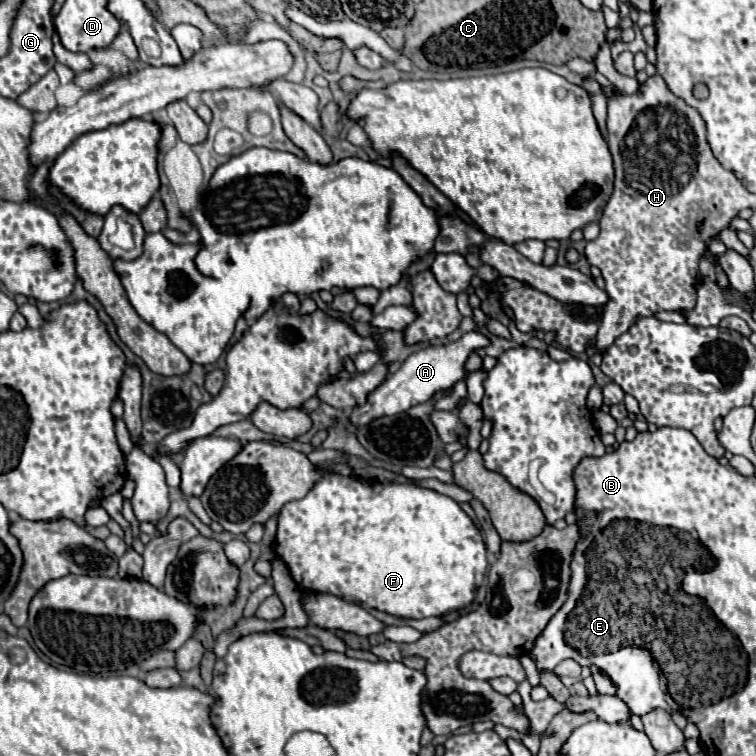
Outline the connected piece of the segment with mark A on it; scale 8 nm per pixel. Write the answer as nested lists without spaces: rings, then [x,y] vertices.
[[[478,330],[462,334],[456,342],[442,344],[442,346],[428,346],[420,352],[414,352],[406,358],[406,362],[398,368],[398,372],[388,374],[384,382],[368,394],[368,400],[364,406],[356,406],[350,414],[350,420],[354,426],[364,426],[380,416],[394,416],[398,412],[406,412],[406,408],[412,408],[414,404],[422,404],[432,400],[438,392],[450,390],[456,382],[466,378],[466,362],[470,354],[478,352],[480,348],[490,346],[490,338],[484,336]]]

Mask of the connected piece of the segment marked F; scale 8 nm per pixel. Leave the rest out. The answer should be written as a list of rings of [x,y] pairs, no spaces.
[[[332,472],[324,474],[302,500],[288,502],[280,510],[274,550],[276,550],[276,556],[288,566],[290,576],[294,578],[294,582],[302,590],[332,594],[332,596],[338,596],[346,602],[356,602],[356,604],[364,606],[366,610],[374,608],[374,610],[388,612],[396,618],[414,618],[414,620],[422,620],[422,618],[430,618],[430,616],[446,616],[450,612],[456,612],[456,610],[470,606],[476,598],[476,592],[478,592],[478,588],[484,580],[486,568],[488,568],[486,546],[484,546],[480,530],[472,524],[468,514],[452,498],[442,496],[434,490],[426,490],[426,488],[412,484],[412,482],[408,482],[408,484],[380,484],[380,482],[364,482],[364,480],[358,480],[354,476],[340,476],[340,474],[332,474]]]

